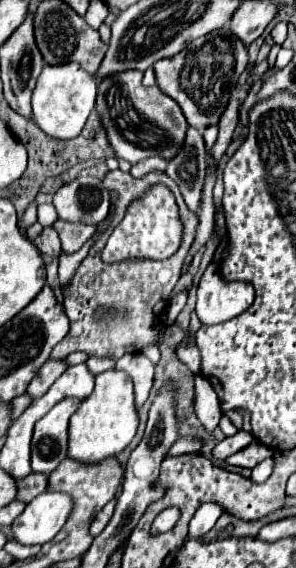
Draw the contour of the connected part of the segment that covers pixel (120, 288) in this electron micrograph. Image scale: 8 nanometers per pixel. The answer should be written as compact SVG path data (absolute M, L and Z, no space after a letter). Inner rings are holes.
M113 170L113 172L107 172L103 182L105 182L109 192L119 194L117 212L115 212L115 218L110 220L105 234L95 242L95 246L91 248L87 258L75 270L75 274L71 278L71 284L67 284L63 288L63 298L65 298L63 306L65 306L65 314L71 322L71 330L53 348L51 358L67 358L71 352L87 352L91 356L113 356L115 360L119 360L125 354L139 352L147 344L159 344L159 340L163 338L163 332L157 330L159 316L167 306L171 290L179 280L183 260L185 260L185 256L187 256L187 252L189 252L189 248L195 240L195 230L197 230L197 224L199 224L199 216L189 212L183 198L181 198L181 192L179 192L177 184L171 178L167 178L163 172L151 172L145 178L137 180L129 172ZM155 184L169 186L169 190L173 190L173 196L177 200L184 228L183 240L179 250L171 258L161 260L161 262L143 260L139 264L103 264L103 260L99 260L103 244L107 242L113 229L124 217L129 202L141 198L141 194L145 194L145 190L149 190L149 186L155 186ZM97 308L105 308L105 310L117 310L117 308L121 310L123 308L127 314L125 314L125 318L97 320Z

